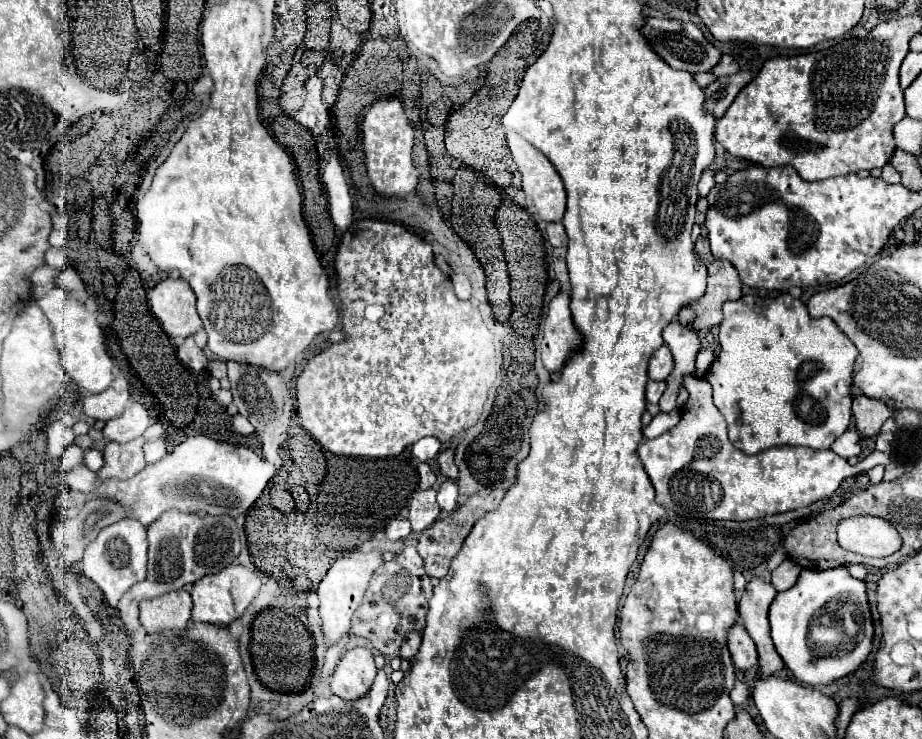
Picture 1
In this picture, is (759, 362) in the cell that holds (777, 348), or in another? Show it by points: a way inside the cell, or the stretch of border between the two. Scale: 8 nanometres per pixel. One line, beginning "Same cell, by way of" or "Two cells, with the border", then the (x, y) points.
Same cell, by way of (769, 358)

